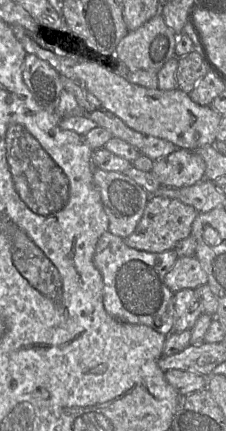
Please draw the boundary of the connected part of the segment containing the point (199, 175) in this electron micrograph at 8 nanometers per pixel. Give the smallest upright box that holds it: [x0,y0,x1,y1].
[151,149,206,187]

